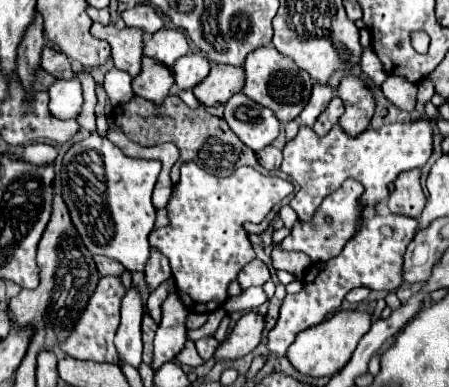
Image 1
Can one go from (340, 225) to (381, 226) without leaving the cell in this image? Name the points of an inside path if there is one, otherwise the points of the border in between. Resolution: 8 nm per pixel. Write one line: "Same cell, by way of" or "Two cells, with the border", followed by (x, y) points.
Two cells, with the border (313, 262), (327, 261), (337, 257), (346, 246), (346, 243), (357, 233), (358, 225), (360, 225), (363, 217)

